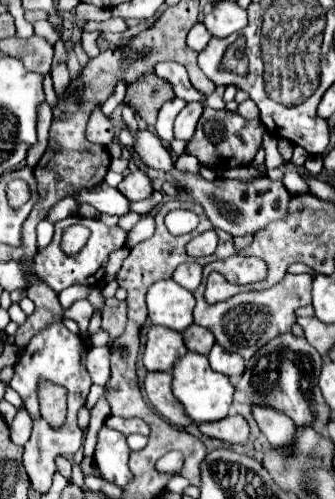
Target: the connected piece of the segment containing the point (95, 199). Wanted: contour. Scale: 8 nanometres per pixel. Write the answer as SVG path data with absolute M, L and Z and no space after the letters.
M106 182L100 188L90 188L90 192L76 192L74 200L78 204L90 204L102 214L122 216L128 212L128 200L118 192L118 188L110 188Z

